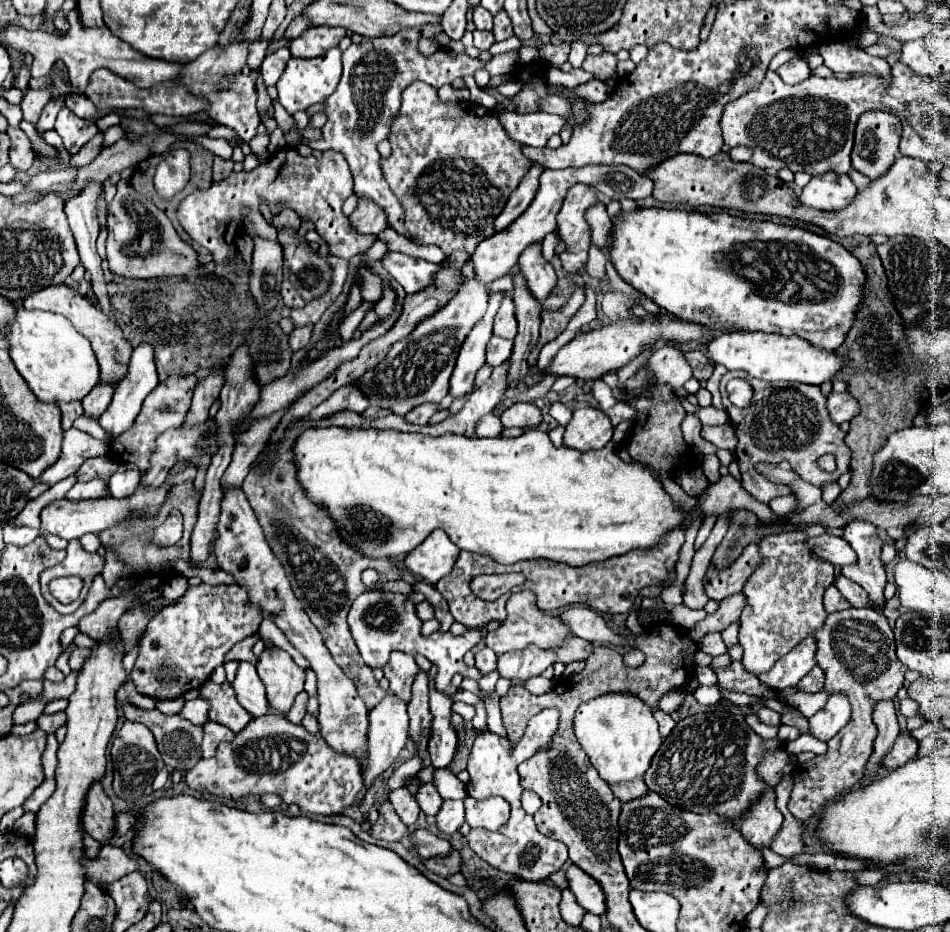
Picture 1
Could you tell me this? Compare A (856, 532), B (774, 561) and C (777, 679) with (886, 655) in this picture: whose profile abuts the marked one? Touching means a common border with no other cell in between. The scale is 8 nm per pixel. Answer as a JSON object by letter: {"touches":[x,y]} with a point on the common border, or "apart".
{"A":{"touches":[874,609]},"B":{"touches":[819,627]},"C":{"touches":[814,649]}}

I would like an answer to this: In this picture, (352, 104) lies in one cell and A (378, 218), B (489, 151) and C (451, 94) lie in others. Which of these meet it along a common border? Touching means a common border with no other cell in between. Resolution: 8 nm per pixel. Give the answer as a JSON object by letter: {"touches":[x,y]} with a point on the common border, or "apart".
{"A":{"touches":[377,206]},"B":{"touches":[395,196]},"C":{"touches":[443,85]}}

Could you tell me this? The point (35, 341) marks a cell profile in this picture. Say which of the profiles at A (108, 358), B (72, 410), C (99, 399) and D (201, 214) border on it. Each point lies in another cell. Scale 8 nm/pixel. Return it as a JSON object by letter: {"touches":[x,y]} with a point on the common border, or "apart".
{"A":{"touches":[73,328]},"B":{"touches":[70,401]},"C":{"touches":[89,392]},"D":"apart"}

